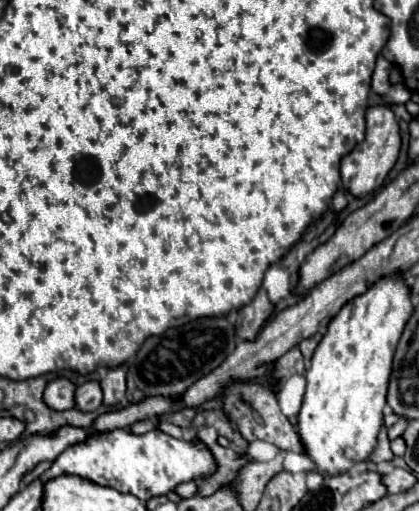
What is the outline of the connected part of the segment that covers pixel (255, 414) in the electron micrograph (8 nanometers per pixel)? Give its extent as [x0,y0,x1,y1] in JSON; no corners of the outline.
[225,381,307,455]

